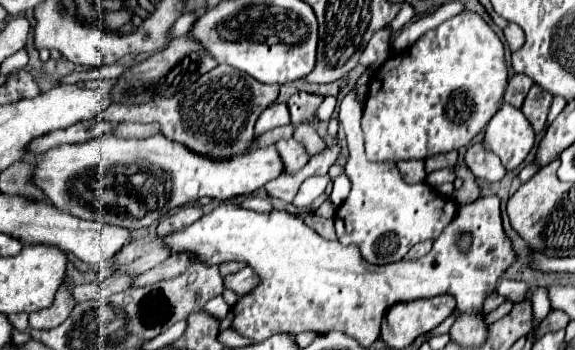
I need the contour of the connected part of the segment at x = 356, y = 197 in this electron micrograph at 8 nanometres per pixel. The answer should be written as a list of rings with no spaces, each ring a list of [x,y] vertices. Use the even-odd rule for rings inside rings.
[[[350,91],[340,103],[340,125],[344,127],[350,157],[346,161],[346,177],[352,183],[348,199],[336,211],[336,235],[342,245],[356,245],[362,259],[372,265],[388,265],[404,259],[408,249],[420,241],[436,239],[442,229],[456,217],[456,203],[436,193],[428,183],[406,183],[394,163],[368,161],[360,129],[362,107]]]

